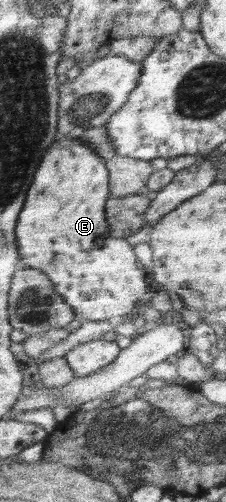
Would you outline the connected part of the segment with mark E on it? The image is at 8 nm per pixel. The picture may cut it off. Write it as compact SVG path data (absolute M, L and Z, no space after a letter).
M76 133L70 138L60 136L42 159L26 205L18 216L16 230L21 267L34 268L48 274L57 292L82 321L99 322L131 317L133 308L137 307L137 302L149 290L145 272L137 264L139 258L133 252L134 246L129 246L126 239L110 235L106 204L111 196L110 171L106 160L87 142L81 142Z

